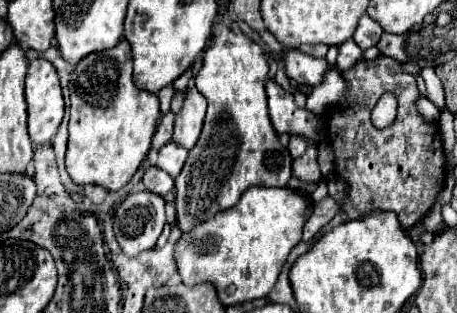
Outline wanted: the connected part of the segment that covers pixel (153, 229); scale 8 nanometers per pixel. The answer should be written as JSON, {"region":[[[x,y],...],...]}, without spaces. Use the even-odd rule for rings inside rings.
{"region":[[[151,191],[127,195],[127,199],[117,207],[117,211],[113,215],[115,237],[117,237],[123,253],[129,257],[137,257],[143,251],[153,249],[163,231],[163,225],[165,225],[165,199]]]}

